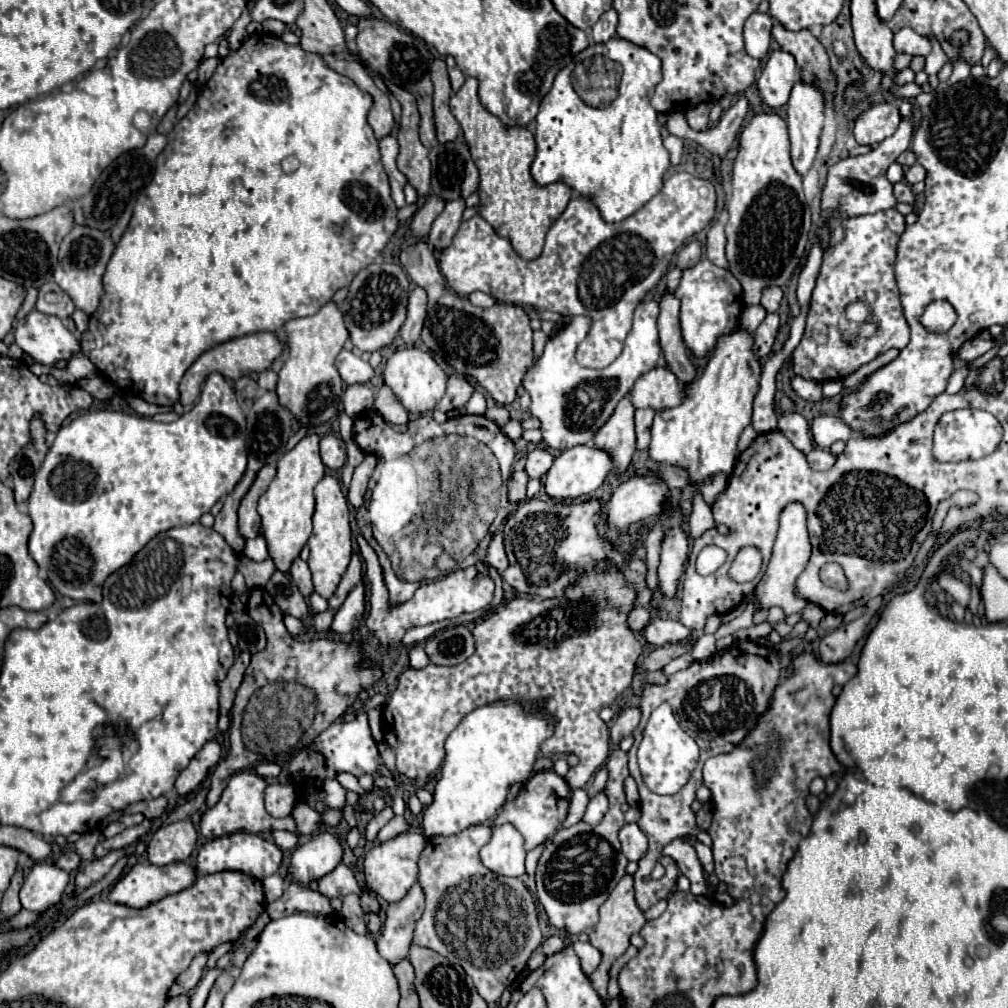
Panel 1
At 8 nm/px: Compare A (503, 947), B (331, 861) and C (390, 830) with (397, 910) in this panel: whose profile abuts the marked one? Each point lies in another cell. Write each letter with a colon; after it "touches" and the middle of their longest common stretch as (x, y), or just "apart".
A: touches (423, 911)
B: apart
C: apart

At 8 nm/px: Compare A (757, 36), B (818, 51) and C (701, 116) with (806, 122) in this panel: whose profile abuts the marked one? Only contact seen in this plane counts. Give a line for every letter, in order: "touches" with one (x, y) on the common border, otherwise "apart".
A: apart
B: touches (813, 81)
C: apart

